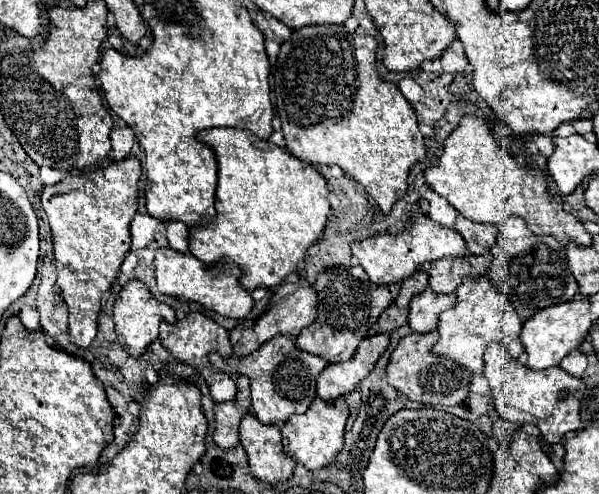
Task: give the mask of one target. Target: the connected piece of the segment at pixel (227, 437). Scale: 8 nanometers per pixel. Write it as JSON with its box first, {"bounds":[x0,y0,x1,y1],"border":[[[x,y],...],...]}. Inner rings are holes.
{"bounds":[213,378,251,450],"border":[[[237,378],[237,398],[231,402],[215,404],[215,432],[213,440],[223,450],[233,450],[239,446],[239,424],[243,416],[251,408],[251,394],[249,394],[249,378]]]}

